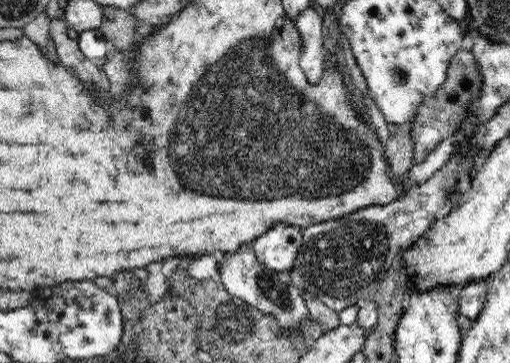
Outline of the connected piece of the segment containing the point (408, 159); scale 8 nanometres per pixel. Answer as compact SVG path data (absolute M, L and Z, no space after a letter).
M413 122L397 125L385 146L385 160L393 166L393 178L405 178L409 168L416 164L413 158L414 144L411 137Z

